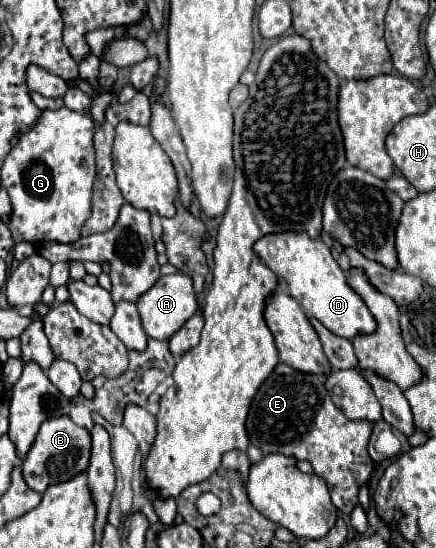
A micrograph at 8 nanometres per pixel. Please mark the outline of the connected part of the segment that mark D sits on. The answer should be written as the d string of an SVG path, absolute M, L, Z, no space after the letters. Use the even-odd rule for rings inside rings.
M281 232L263 236L255 242L255 252L261 260L287 282L291 296L303 306L309 318L317 318L335 336L353 340L359 334L373 334L377 322L369 312L363 298L349 286L345 272L331 256L329 246L323 240L313 240L305 232Z

